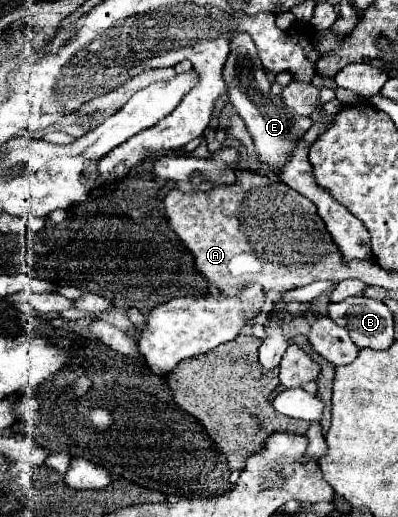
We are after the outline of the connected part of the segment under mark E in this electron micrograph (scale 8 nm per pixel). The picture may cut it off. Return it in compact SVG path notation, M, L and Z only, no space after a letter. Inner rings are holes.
M246 32L236 34L230 40L230 56L226 60L222 76L228 86L230 102L234 104L234 108L238 110L242 120L246 122L246 128L256 144L260 162L270 166L268 170L278 172L278 168L290 158L296 138L302 136L312 126L312 120L308 116L294 114L290 108L286 108L286 104L282 102L280 96L274 96L270 92L270 82L266 78L260 58L258 58L254 40L250 40L250 34L246 34Z

